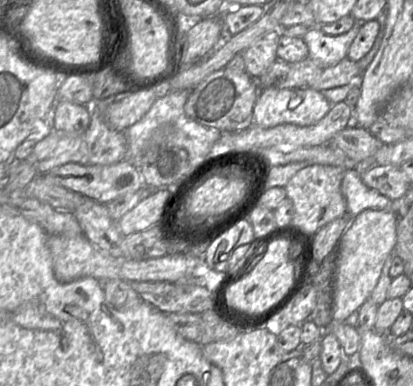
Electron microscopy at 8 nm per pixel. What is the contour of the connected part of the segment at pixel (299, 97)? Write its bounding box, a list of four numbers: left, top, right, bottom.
[253,87,332,128]

